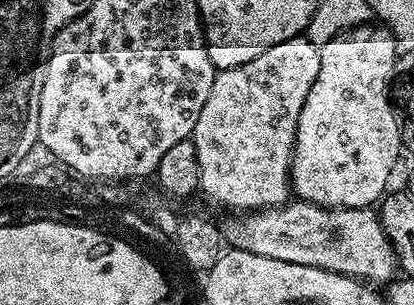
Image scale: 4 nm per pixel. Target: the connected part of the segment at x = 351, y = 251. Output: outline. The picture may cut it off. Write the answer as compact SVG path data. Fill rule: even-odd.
M302 35L287 39L283 43L275 43L275 47L267 47L267 51L263 51L263 55L255 55L255 59L251 59L251 63L243 63L239 67L231 67L218 72L215 83L211 83L211 95L207 95L207 103L203 103L203 111L199 111L199 123L195 123L191 138L195 143L195 155L199 159L199 189L202 194L205 192L215 204L222 205L225 209L238 209L241 213L247 212L248 209L265 209L262 213L249 213L246 217L237 217L229 226L224 226L224 240L234 249L251 251L255 255L267 255L267 259L283 259L283 263L303 263L307 267L319 267L332 273L342 273L344 277L356 277L366 283L377 283L373 281L388 283L394 280L395 274L398 272L397 256L383 231L380 216L372 208L324 209L322 205L312 205L300 199L290 200L289 164L293 158L293 144L299 123L299 111L303 111L303 103L307 103L307 91L311 91L311 83L317 81L320 62L320 48L310 43L308 37ZM287 199L290 200L290 205L285 205L282 209L269 209L272 205L283 204Z

